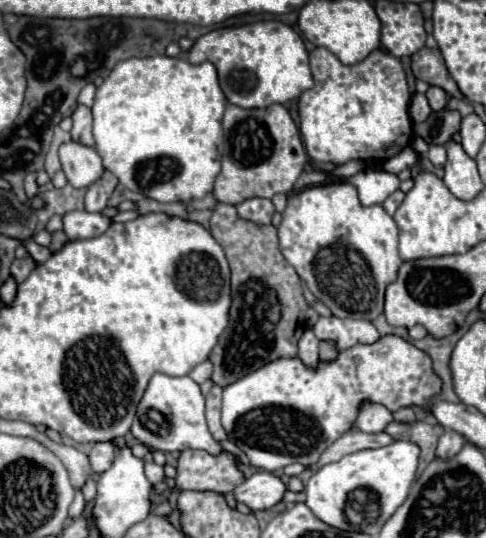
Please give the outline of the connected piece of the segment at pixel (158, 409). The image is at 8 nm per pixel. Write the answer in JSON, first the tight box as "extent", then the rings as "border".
{"extent":[131,373,221,455],"border":[[[155,373],[147,385],[147,391],[137,407],[131,433],[151,449],[157,451],[185,451],[203,449],[211,455],[219,455],[221,445],[211,437],[205,423],[205,397],[199,385],[191,377],[169,377],[165,373]]]}

